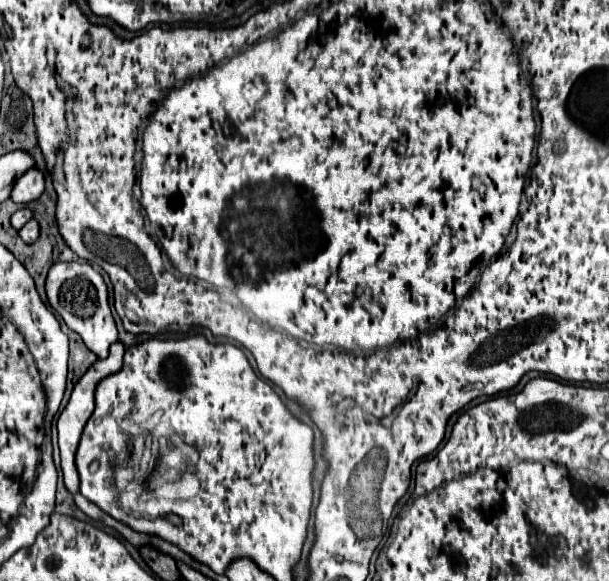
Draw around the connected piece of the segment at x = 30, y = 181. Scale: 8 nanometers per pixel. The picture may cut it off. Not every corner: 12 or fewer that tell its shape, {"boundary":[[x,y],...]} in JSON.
{"boundary":[[37,169],[23,173],[11,191],[11,201],[25,205],[39,199],[45,187]]}

